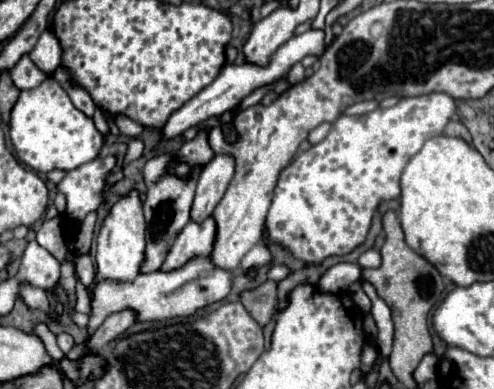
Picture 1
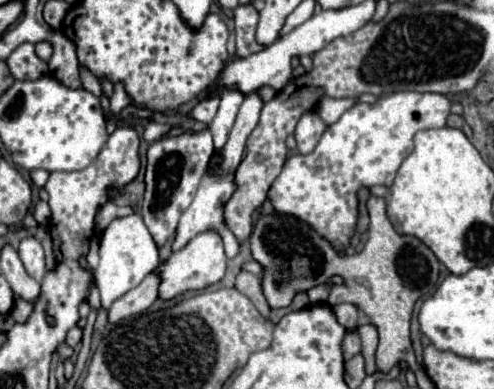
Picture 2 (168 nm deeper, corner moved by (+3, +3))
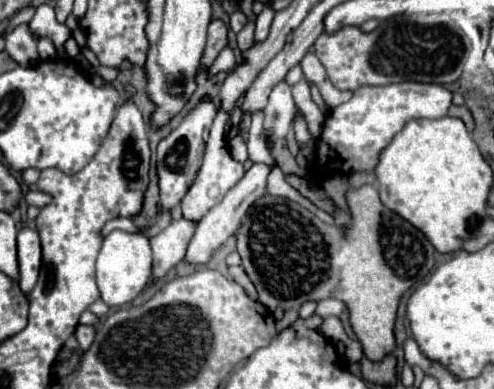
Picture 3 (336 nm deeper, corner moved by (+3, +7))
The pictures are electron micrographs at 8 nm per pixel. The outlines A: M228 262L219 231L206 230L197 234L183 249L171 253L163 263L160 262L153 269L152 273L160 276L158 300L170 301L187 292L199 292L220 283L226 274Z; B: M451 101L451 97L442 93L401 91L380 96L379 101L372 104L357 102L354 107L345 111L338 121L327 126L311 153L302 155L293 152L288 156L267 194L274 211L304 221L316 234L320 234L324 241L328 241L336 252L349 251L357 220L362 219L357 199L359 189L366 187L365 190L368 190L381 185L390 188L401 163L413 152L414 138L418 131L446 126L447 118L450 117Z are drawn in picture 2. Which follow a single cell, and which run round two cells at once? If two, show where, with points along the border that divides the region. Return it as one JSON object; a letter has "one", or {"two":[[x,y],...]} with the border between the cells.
{"A":"one","B":"one"}

